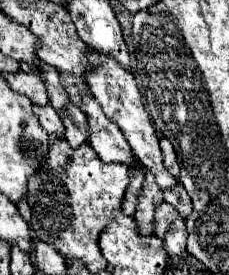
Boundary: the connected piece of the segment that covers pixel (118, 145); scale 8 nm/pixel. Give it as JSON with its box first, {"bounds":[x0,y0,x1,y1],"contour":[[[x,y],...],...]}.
{"bounds":[84,95,136,167],"contour":[[[84,95],[84,107],[86,107],[86,117],[92,129],[90,145],[92,149],[104,159],[104,161],[116,161],[124,163],[128,167],[136,167],[136,157],[124,139],[124,133],[116,123],[112,123],[100,109],[98,101],[92,95]]]}

